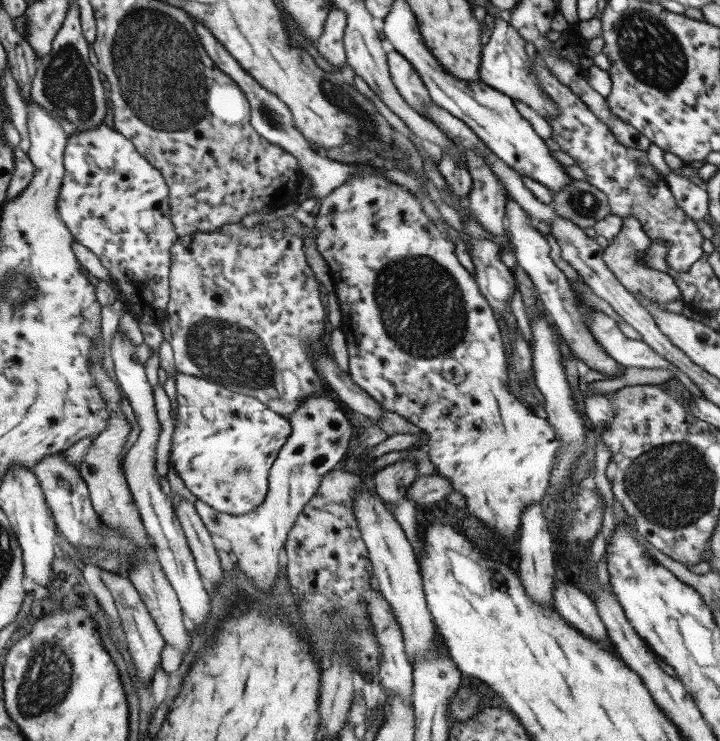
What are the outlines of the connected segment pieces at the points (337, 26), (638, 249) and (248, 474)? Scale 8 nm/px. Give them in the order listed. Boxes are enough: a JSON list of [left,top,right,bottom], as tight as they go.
[[316,10,347,68],[604,216,682,304],[170,375,292,515]]

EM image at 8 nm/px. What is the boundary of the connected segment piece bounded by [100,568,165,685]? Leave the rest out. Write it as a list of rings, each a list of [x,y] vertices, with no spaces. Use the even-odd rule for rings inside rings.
[[[100,568],[100,578],[102,578],[104,586],[112,593],[116,609],[118,609],[128,643],[126,649],[130,653],[132,661],[134,661],[134,667],[136,667],[136,679],[142,681],[144,685],[151,685],[154,673],[160,669],[160,651],[165,645],[165,640],[162,639],[160,631],[158,631],[158,625],[154,623],[152,615],[148,612],[140,593],[138,593],[130,578],[116,575],[113,571],[102,568]]]

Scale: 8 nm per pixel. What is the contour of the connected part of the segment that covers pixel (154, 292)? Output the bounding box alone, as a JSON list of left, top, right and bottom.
[58,122,179,390]

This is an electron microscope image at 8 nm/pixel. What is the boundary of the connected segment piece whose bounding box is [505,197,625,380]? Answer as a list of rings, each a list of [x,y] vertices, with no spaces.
[[[510,197],[506,200],[505,220],[507,231],[511,234],[510,241],[514,244],[518,264],[522,266],[533,282],[543,308],[556,322],[558,332],[560,332],[565,344],[571,349],[573,357],[578,360],[583,370],[596,370],[602,376],[606,376],[608,380],[620,378],[625,371],[618,367],[619,362],[612,355],[608,355],[604,347],[594,338],[590,329],[584,325],[584,319],[582,319],[582,313],[580,313],[580,309],[576,305],[576,297],[574,297],[572,286],[568,282],[565,273],[561,268],[558,268],[558,265],[554,263],[554,260],[549,255],[550,244],[544,237],[544,230],[537,231],[525,210]]]

